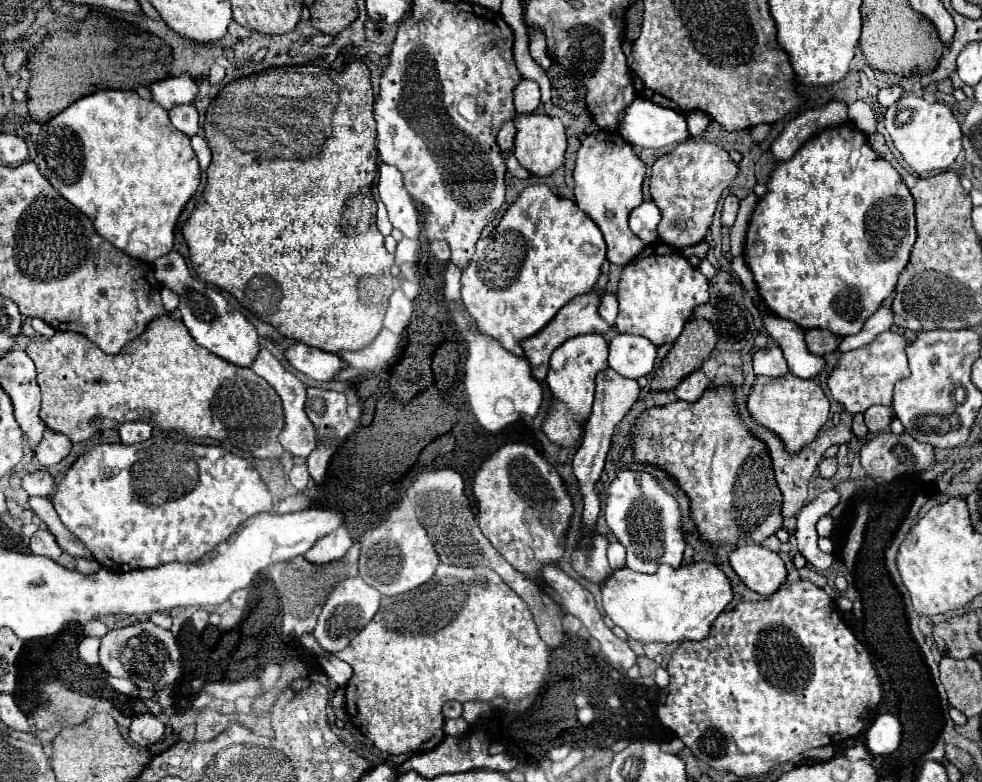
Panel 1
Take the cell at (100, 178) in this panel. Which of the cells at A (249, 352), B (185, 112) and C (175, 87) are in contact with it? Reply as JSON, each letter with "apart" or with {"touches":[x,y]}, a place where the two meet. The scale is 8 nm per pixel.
{"A":{"touches":[163,255]},"B":{"touches":[175,126]},"C":{"touches":[159,104]}}

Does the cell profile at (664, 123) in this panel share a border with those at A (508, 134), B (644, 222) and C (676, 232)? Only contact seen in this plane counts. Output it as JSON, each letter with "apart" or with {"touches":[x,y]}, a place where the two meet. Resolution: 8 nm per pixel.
{"A":"apart","B":"apart","C":{"touches":[679,144]}}

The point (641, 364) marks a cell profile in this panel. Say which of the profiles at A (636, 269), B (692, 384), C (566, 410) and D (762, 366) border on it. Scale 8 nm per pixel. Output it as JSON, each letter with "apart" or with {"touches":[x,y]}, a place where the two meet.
{"A":{"touches":[639,335]},"B":"apart","C":{"touches":[607,355]},"D":"apart"}

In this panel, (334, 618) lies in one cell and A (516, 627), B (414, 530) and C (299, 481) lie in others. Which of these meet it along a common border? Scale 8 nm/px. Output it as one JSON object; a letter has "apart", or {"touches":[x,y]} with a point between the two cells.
{"A":{"touches":[357,634]},"B":{"touches":[369,584]},"C":"apart"}

